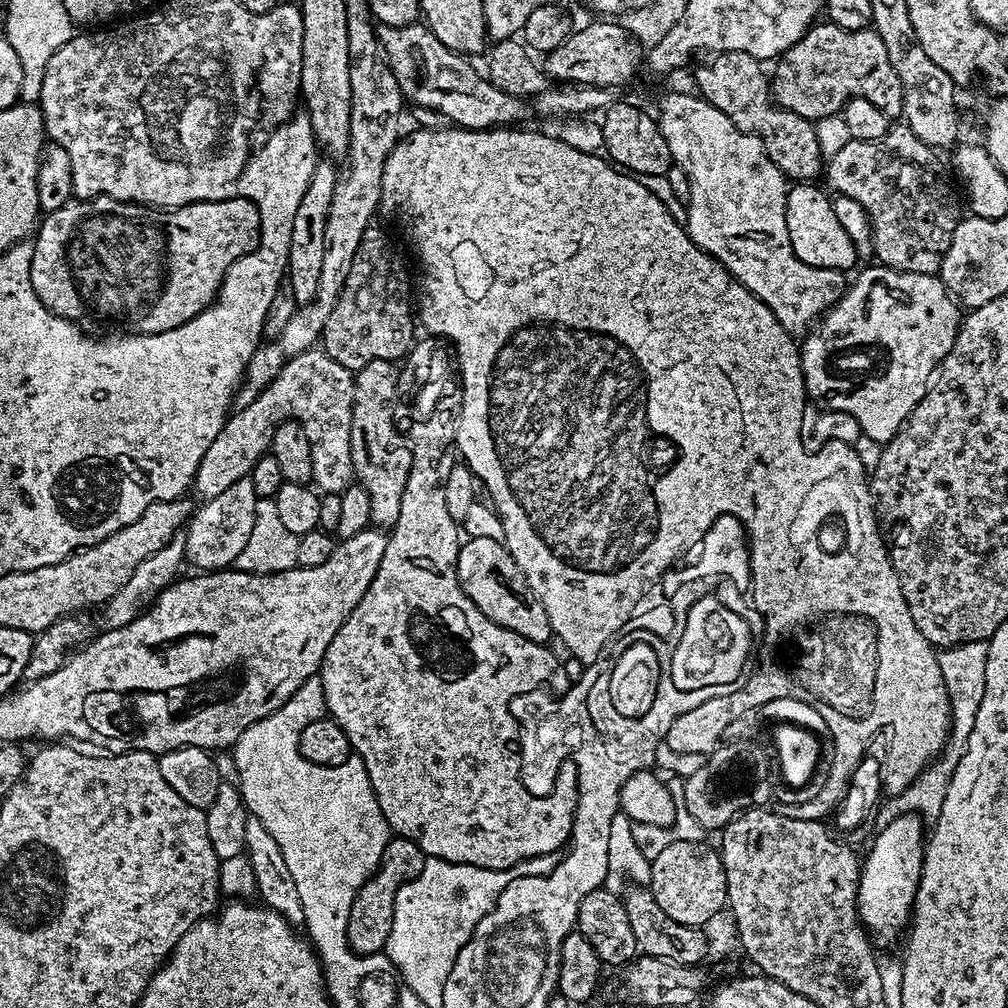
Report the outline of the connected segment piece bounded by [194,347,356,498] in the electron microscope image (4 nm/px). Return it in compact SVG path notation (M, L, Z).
M319 347L290 358L290 362L286 362L286 366L278 374L278 378L274 378L274 382L270 382L270 386L262 392L257 400L250 402L244 408L233 411L225 420L224 428L218 434L218 438L214 438L214 442L210 442L210 450L206 450L200 463L200 469L196 471L194 492L202 496L200 498L211 498L226 490L228 486L232 486L234 482L247 477L261 457L269 453L274 428L286 420L298 421L306 430L306 438L310 438L310 450L314 454L312 479L315 487L324 494L345 492L354 483L356 475L352 461L352 447L350 446L353 406L354 373L349 368L334 362L334 358L330 358Z

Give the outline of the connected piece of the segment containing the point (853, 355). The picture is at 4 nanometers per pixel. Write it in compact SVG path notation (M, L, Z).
M875 266L868 268L856 281L849 283L844 289L844 296L834 307L828 309L820 317L818 323L809 331L808 335L803 337L799 345L800 365L804 375L804 391L809 401L817 400L821 409L829 412L845 412L850 414L858 422L861 433L865 437L869 436L872 440L877 440L877 445L887 445L889 440L893 440L896 433L907 421L909 414L918 406L918 402L928 393L928 385L933 379L934 373L939 369L941 360L946 358L946 354L954 346L956 335L960 329L962 319L962 308L954 299L951 292L944 287L939 275L933 274L910 274L909 272L896 272L893 268Z

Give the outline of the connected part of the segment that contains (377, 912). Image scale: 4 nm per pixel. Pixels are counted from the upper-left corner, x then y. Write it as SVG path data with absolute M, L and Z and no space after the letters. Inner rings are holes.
M393 835L389 839L379 868L365 882L362 890L358 890L354 906L350 906L350 922L346 926L346 934L350 946L358 956L374 956L384 952L386 942L390 938L390 926L394 926L394 902L398 898L398 890L406 881L422 874L425 859L424 851L404 836Z

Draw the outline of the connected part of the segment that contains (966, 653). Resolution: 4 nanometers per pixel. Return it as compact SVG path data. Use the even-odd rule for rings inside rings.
M982 640L953 644L951 648L939 649L938 666L942 666L942 678L946 682L946 690L950 698L952 729L948 732L948 740L944 743L944 750L939 757L924 769L921 776L914 778L914 782L910 782L910 786L906 786L902 794L891 797L883 805L882 812L883 815L885 812L885 817L919 814L928 822L935 822L938 818L942 810L942 802L946 798L948 783L954 774L956 764L962 762L962 754L966 754L966 742L970 742L970 730L974 730L974 722L978 718L978 706L986 690L987 654L988 645Z

